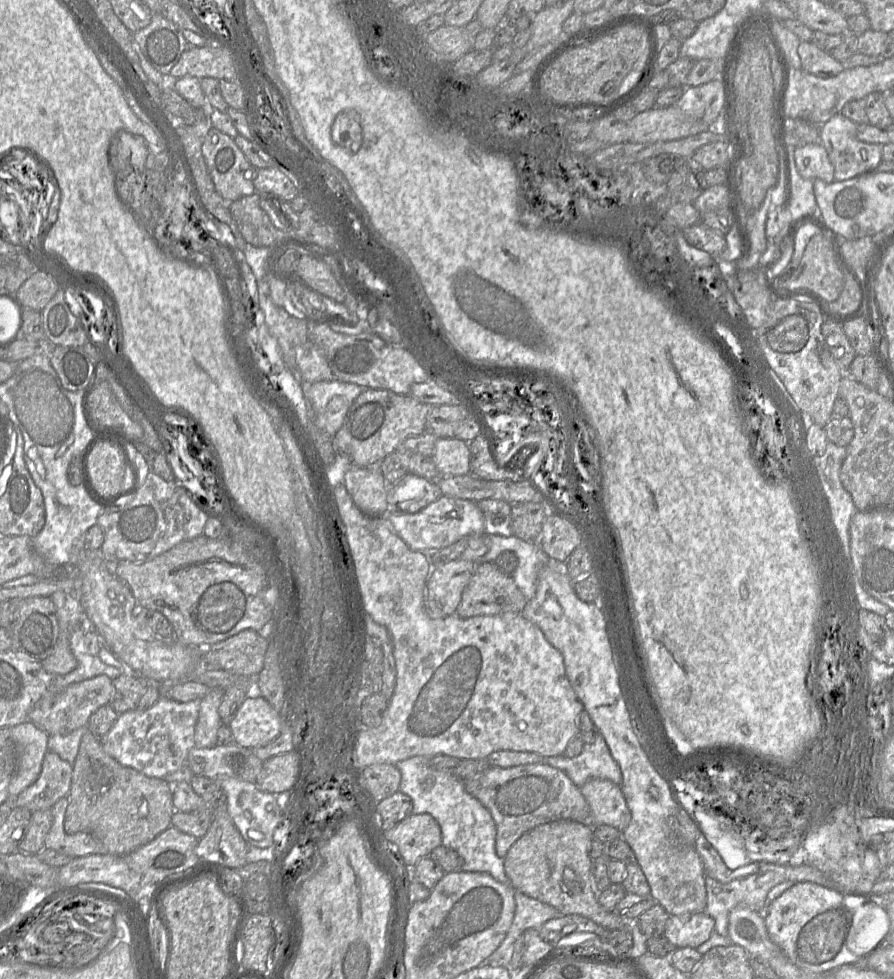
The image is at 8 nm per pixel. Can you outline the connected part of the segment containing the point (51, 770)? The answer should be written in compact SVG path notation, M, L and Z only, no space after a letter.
M48 750L38 779L17 796L15 806L25 807L32 812L52 808L60 798L68 795L72 771L70 763Z

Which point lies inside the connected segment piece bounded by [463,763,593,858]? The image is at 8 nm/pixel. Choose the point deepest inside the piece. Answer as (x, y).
(519, 798)

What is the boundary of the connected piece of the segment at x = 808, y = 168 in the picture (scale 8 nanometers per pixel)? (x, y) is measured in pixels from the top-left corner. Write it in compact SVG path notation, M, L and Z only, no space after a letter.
M811 143L796 147L794 152L797 170L806 179L821 179L832 183L834 166L821 143Z

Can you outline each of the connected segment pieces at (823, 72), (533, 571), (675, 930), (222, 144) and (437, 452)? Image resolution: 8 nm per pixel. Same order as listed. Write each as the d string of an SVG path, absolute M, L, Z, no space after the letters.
M801 41L798 46L802 69L820 77L832 77L845 69L843 63L812 41Z
M487 535L487 538L489 549L482 561L494 562L505 551L515 553L518 557L518 566L512 578L527 601L531 600L536 593L539 574L551 558L546 556L538 542L523 541L515 535Z
M706 913L670 915L664 936L677 948L697 949L715 929L715 921Z
M212 127L202 143L202 155L219 195L228 203L254 194L257 169L234 142Z
M438 437L432 460L440 476L466 475L470 473L469 442L456 437Z

